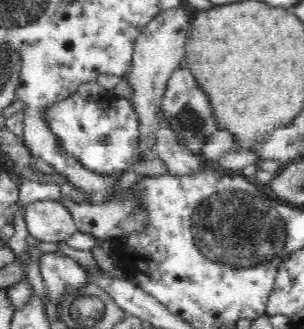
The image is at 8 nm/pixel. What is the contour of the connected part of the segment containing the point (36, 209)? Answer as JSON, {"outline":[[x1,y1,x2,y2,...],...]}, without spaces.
{"outline":[[44,199,25,207,27,233,40,241,64,242,77,232,72,214,60,201]]}

